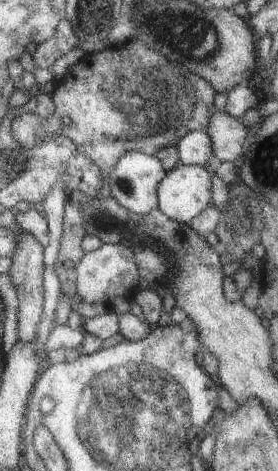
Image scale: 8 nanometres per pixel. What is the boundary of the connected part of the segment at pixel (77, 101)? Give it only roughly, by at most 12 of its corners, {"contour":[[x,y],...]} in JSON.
{"contour":[[130,41],[50,95],[108,175],[204,131],[216,91]]}

